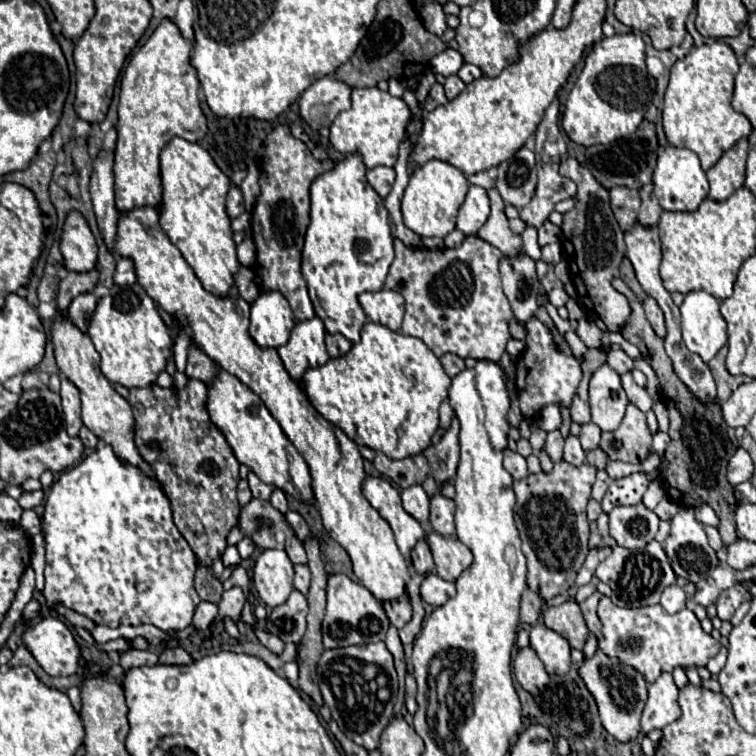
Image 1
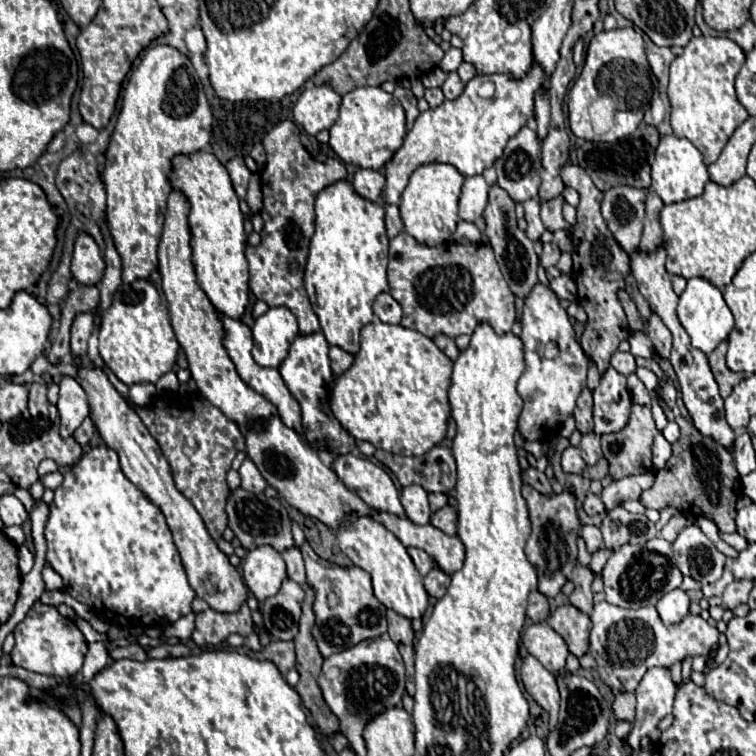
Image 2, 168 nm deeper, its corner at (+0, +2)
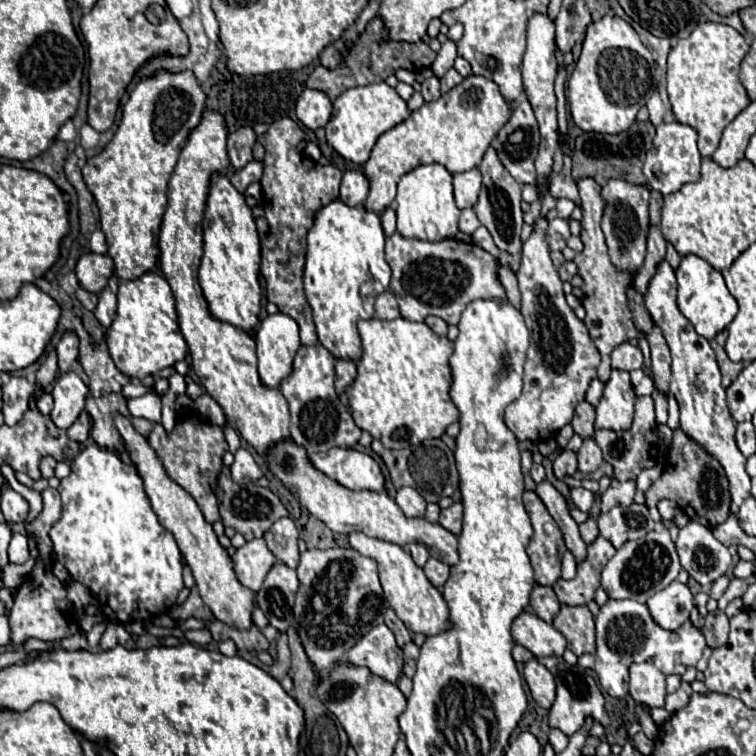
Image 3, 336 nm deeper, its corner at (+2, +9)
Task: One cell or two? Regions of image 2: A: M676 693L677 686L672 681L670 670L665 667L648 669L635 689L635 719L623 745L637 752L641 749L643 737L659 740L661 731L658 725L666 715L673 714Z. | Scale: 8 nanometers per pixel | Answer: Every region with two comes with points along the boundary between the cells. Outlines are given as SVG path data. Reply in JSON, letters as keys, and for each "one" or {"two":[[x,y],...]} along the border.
{"A":"one"}

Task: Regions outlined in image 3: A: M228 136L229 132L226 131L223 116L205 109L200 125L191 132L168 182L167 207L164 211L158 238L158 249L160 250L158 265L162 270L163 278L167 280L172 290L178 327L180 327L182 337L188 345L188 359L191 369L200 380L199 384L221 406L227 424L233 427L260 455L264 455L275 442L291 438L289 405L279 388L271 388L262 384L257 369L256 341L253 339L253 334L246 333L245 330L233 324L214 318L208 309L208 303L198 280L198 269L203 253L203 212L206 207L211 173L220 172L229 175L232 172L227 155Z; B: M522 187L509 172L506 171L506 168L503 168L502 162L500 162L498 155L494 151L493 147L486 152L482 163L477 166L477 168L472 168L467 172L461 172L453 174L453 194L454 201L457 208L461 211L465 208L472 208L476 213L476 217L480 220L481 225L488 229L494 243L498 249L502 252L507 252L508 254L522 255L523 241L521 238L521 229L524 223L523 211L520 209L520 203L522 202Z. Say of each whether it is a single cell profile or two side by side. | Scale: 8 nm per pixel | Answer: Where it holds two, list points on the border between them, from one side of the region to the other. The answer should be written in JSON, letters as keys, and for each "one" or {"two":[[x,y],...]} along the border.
{"A":"one","B":{"two":[[477,166],[482,180],[477,200],[473,206],[474,208]]}}

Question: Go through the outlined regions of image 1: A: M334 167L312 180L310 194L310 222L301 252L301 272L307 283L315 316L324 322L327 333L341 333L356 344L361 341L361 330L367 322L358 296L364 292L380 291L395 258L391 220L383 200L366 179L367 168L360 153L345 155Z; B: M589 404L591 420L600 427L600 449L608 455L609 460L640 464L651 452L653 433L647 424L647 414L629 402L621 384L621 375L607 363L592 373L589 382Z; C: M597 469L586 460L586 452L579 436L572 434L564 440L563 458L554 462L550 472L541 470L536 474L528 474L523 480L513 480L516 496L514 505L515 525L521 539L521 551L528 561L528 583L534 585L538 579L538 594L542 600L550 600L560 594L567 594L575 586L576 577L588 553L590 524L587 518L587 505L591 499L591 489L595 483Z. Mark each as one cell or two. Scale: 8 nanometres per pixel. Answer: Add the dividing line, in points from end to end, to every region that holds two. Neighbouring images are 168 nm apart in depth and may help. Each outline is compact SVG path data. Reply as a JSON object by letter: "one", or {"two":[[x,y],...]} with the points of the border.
{"A":"one","B":{"two":[[629,402],[616,428],[603,432]]},"C":{"two":[[562,459],[575,465],[586,462]]}}

